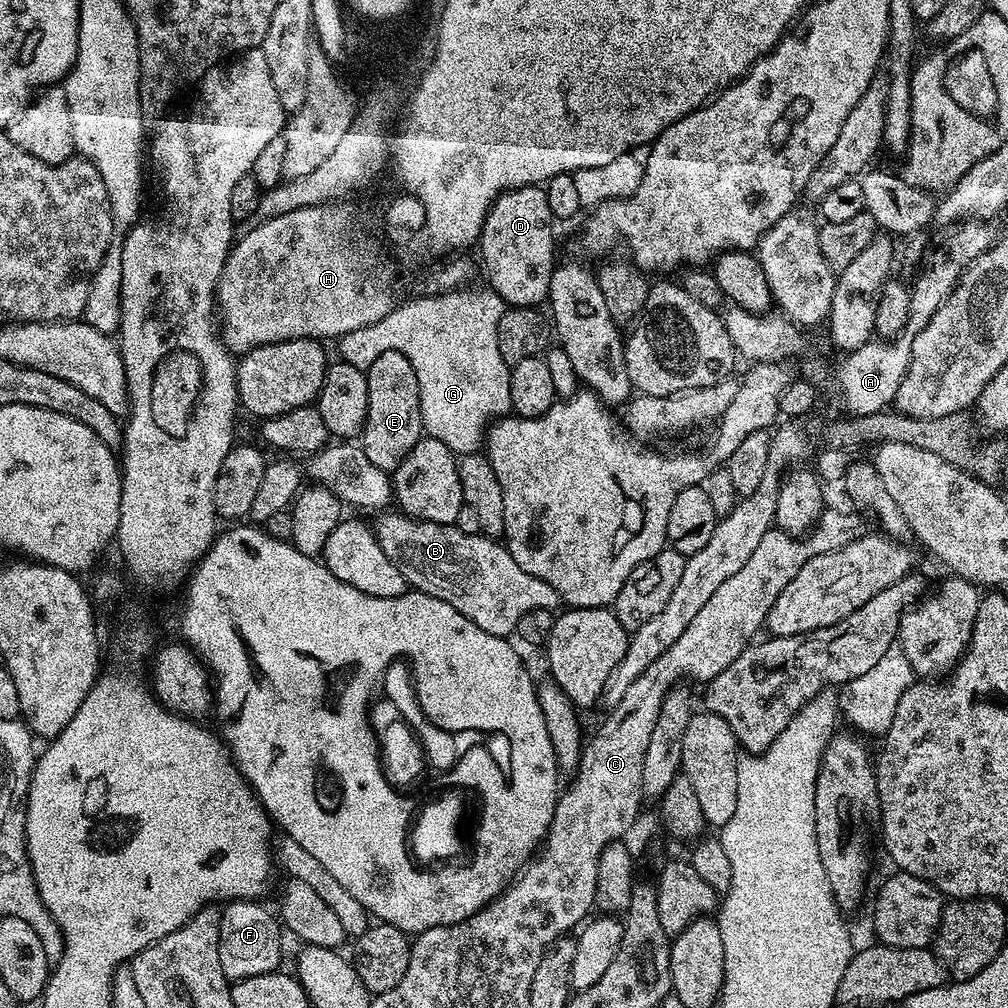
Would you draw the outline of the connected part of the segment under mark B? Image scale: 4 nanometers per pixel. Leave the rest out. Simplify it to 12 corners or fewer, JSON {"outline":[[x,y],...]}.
{"outline":[[388,510],[376,541],[415,591],[486,634],[561,603],[499,539]]}

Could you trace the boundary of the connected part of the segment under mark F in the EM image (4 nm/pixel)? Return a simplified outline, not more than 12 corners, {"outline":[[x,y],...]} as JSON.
{"outline":[[256,900],[223,905],[229,982],[281,967],[282,924]]}

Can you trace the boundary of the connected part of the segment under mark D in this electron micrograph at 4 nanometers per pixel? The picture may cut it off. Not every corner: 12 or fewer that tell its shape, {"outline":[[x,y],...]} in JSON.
{"outline":[[543,187],[492,203],[478,249],[505,305],[547,301],[558,263]]}

